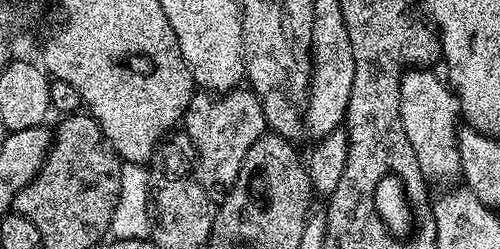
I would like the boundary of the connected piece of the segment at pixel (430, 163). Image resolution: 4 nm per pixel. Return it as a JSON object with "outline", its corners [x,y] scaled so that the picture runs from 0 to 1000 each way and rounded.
{"outline":[[[848,265],[810,285],[800,313],[800,470],[804,522],[812,522],[816,582],[836,635],[840,687],[856,715],[890,707],[904,723],[920,707],[920,639],[912,582],[916,486],[922,478],[920,406],[882,309],[880,321],[864,281]]]}

